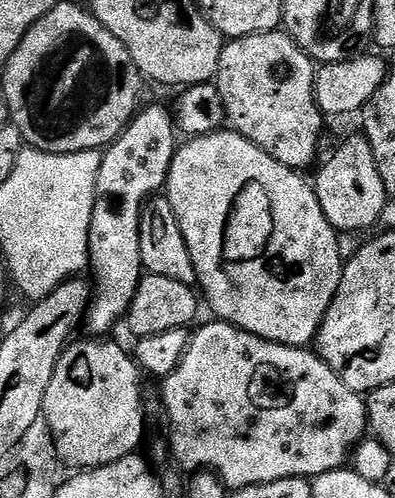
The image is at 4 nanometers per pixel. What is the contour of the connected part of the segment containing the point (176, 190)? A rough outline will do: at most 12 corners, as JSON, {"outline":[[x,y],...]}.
{"outline":[[234,129],[165,197],[224,323],[314,344],[341,281],[315,188]]}

